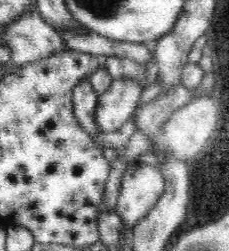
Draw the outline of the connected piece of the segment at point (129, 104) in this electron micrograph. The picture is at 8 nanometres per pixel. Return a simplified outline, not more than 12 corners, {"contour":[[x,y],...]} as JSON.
{"contour":[[113,79],[98,95],[100,131],[119,130],[140,106],[138,79]]}

